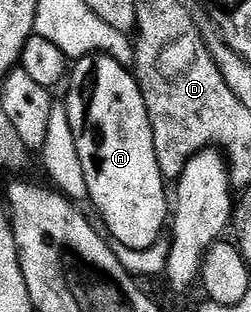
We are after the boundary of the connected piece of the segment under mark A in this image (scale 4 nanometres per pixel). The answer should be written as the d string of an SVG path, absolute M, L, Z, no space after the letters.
M87 55L84 59L78 59L72 64L71 75L73 79L68 84L69 96L63 100L65 112L69 114L71 121L71 129L75 133L75 149L79 149L79 162L83 165L83 177L87 177L87 199L93 202L95 210L101 214L101 219L105 222L104 230L111 236L114 244L126 247L132 251L142 251L151 245L155 245L157 239L162 238L164 229L167 227L167 220L171 215L171 199L165 196L165 186L167 180L165 174L159 169L159 161L155 157L155 141L153 140L153 122L149 119L147 113L147 105L143 101L143 93L141 92L141 84L137 81L137 76L126 64L115 61L110 55Z

